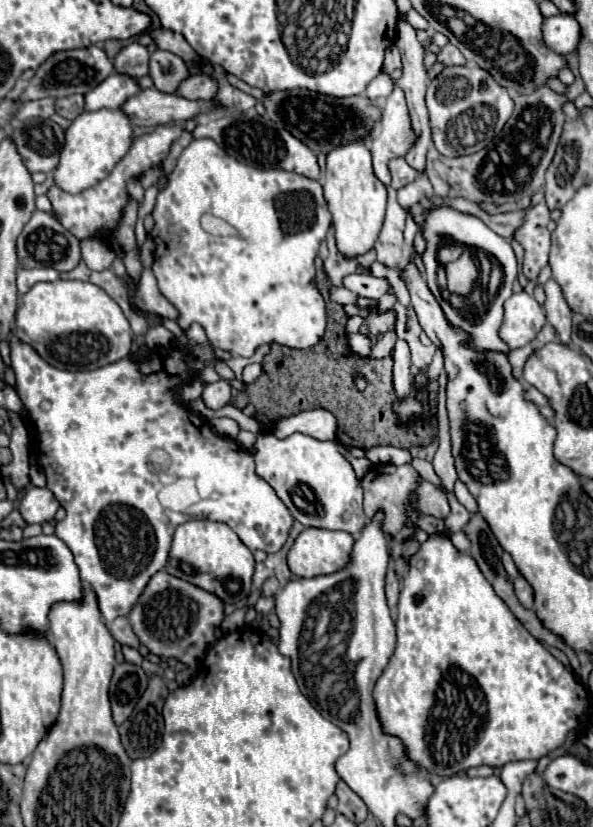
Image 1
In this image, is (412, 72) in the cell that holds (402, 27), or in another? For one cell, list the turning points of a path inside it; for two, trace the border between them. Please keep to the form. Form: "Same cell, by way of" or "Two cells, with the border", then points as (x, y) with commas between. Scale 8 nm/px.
Same cell, by way of (412, 50)

